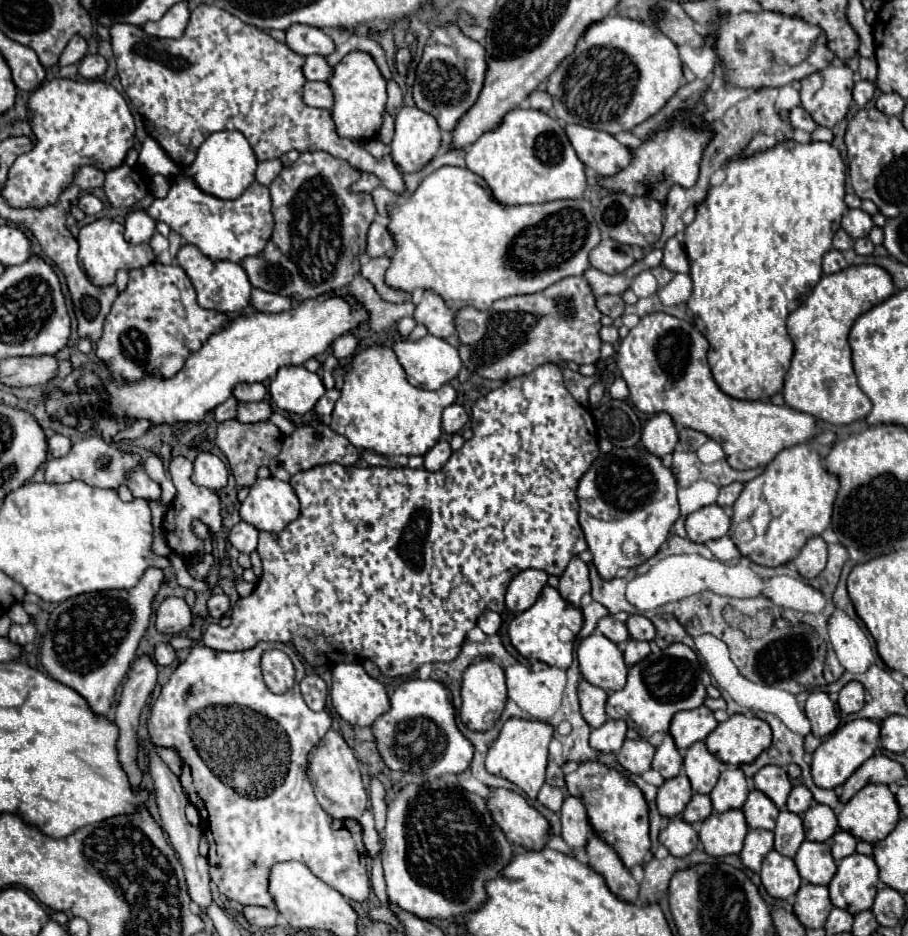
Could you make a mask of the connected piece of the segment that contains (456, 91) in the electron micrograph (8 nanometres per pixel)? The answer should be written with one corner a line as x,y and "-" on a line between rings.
447,21
445,25
435,27
423,49
423,57
417,67
417,79
413,85
415,105
421,111
433,115
441,131
453,131
461,117
479,99
479,93
485,83
485,73
487,73
485,47
469,39
455,21

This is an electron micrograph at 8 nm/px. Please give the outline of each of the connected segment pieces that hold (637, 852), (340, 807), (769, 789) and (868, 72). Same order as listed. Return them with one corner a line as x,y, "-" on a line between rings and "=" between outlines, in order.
599,761
581,763
581,767
569,773
565,781
569,793
583,797
583,805
587,809
591,827
603,841
615,847
623,865
631,869
633,865
643,863
643,857
649,851
651,843
649,843
649,809
641,789
631,779
627,779
615,769
609,769
=
329,729
321,743
309,753
309,765
307,765
307,775
311,779
311,785
315,789
319,805
333,817
337,819
359,819
361,813
367,807
367,791
363,787
359,763
355,759
353,749
345,743
339,731
=
765,765
755,773
753,781
755,781
755,789
763,791
779,809
785,809
787,797
793,787
785,769
777,765
=
859,59
859,75
861,79
867,79
875,83
877,79
877,61
875,59

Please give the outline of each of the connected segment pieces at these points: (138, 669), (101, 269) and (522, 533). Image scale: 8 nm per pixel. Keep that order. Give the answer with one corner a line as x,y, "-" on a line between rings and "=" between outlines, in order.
141,655
137,657
137,661
133,663
131,671
127,673
127,679
123,683
123,693
121,693
121,699
119,699
119,705
117,705
117,717
115,717
115,723
119,727
119,761
123,763
123,769
127,771
129,775
129,781
133,787
137,787
141,783
141,771
139,771
139,765
137,765
137,727
139,727
139,715
141,715
141,709
143,705
147,703
153,687
157,683
157,667
153,663
153,659
149,655
=
97,219
97,221
81,227
77,241
79,241
79,265
85,269
91,283
97,287
113,285
115,273
119,269
129,271
129,269
151,265
155,261
155,253
149,247
149,243
133,245
133,243
125,241
123,239
123,225
119,225
113,219
=
555,363
539,365
531,373
523,377
513,377
505,381
501,387
489,391
485,397
477,399
471,415
473,439
465,441
459,451
451,455
445,467
437,473
427,469
409,469
409,467
343,467
339,463
319,465
309,469
307,473
297,473
291,477
291,487
295,489
301,503
301,517
289,523
281,533
261,533
257,553
263,561
263,575
255,585
253,593
245,599
239,599
231,609
233,623
229,627
219,627
219,623
211,623
207,633
203,633
203,645
215,651
245,651
255,647
259,641
279,641
291,643
297,653
313,667
331,667
339,661
341,647
341,663
363,663
373,661
383,677
399,677
413,675
423,663
439,663
453,661
459,657
461,647
467,639
467,631
477,625
477,617
485,611
501,613
505,609
505,591
513,577
529,567
543,569
549,575
561,575
571,561
573,555
579,555
587,549
587,541
583,529
579,525
579,503
577,503
577,483
579,477
589,469
591,461
599,455
599,445
595,437
595,423
591,419
591,411
575,401
571,393
563,385
563,371

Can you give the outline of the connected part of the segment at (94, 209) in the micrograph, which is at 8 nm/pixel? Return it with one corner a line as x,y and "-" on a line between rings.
83,193
79,197
77,207
85,213
85,215
97,215
103,209
103,201
99,197
95,197
93,193

